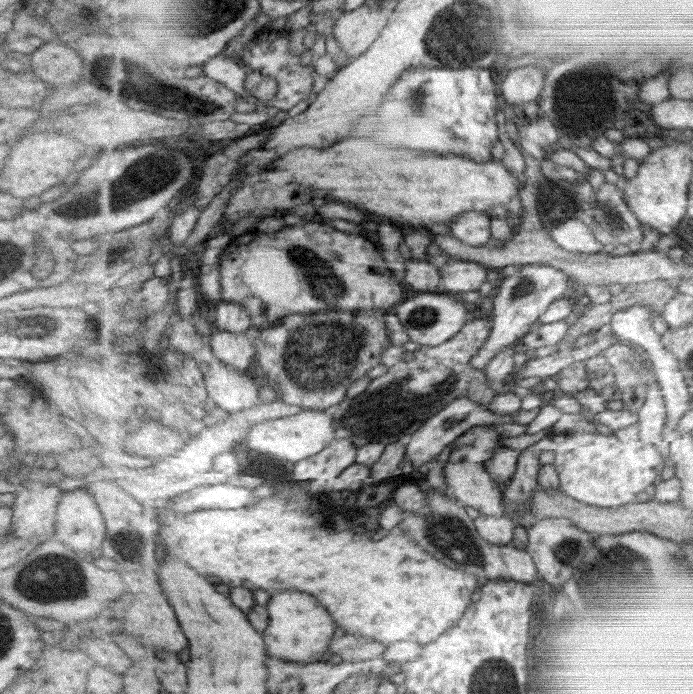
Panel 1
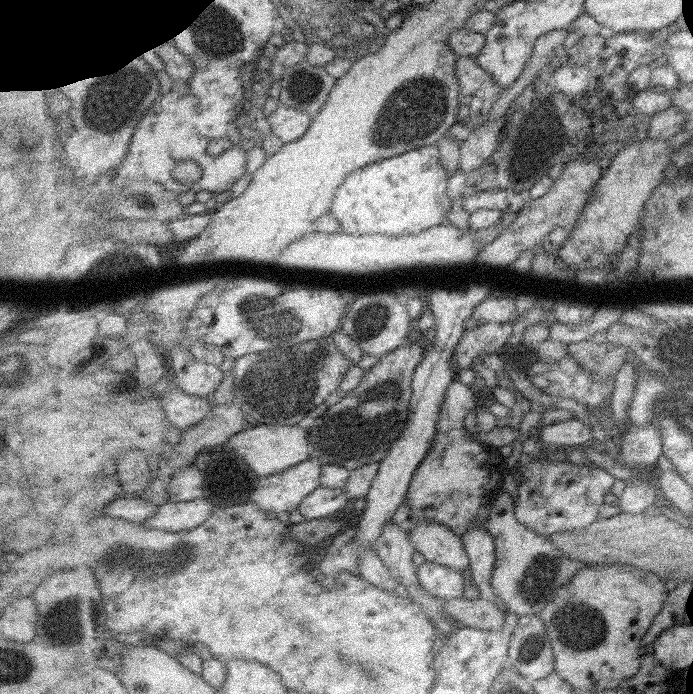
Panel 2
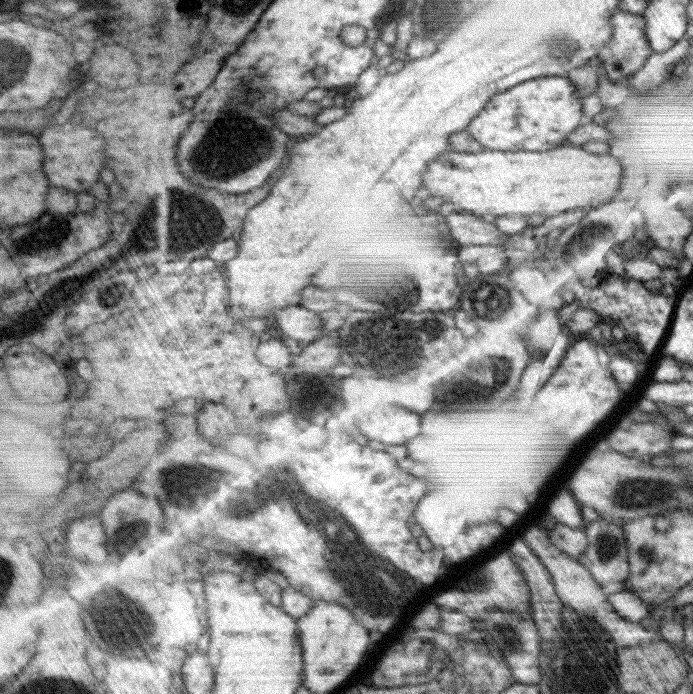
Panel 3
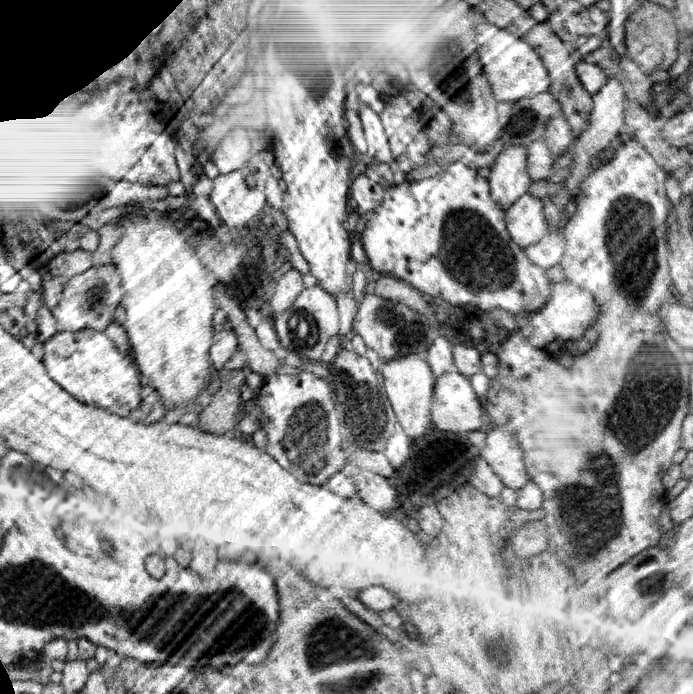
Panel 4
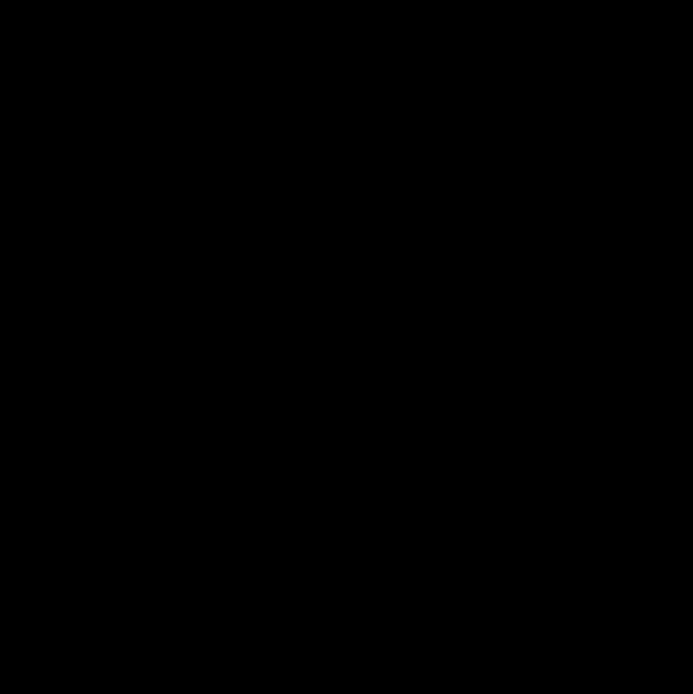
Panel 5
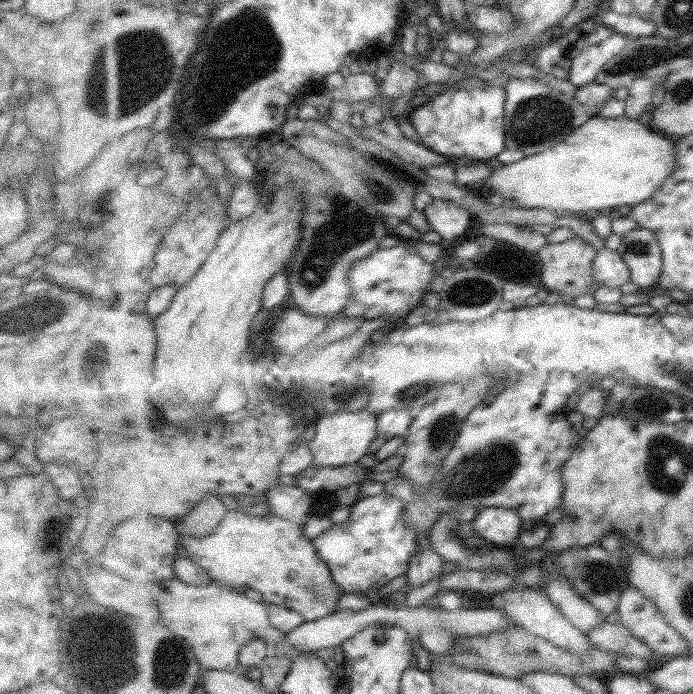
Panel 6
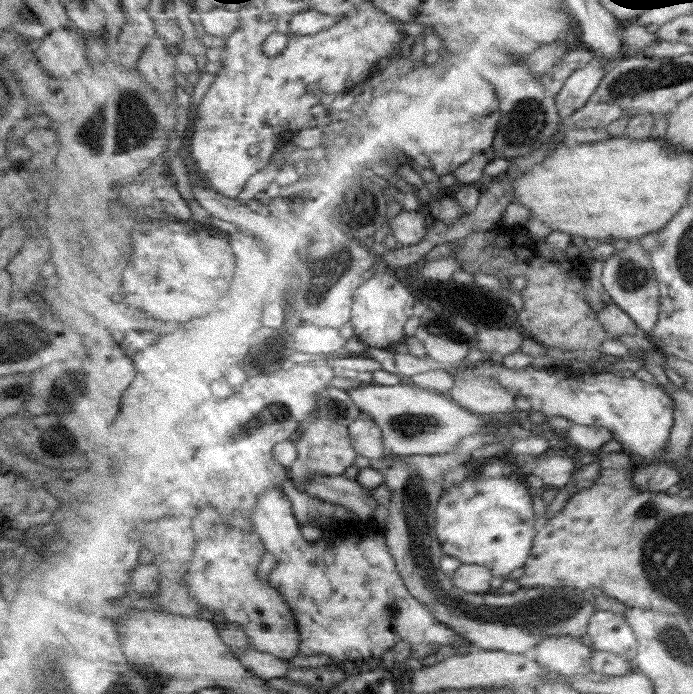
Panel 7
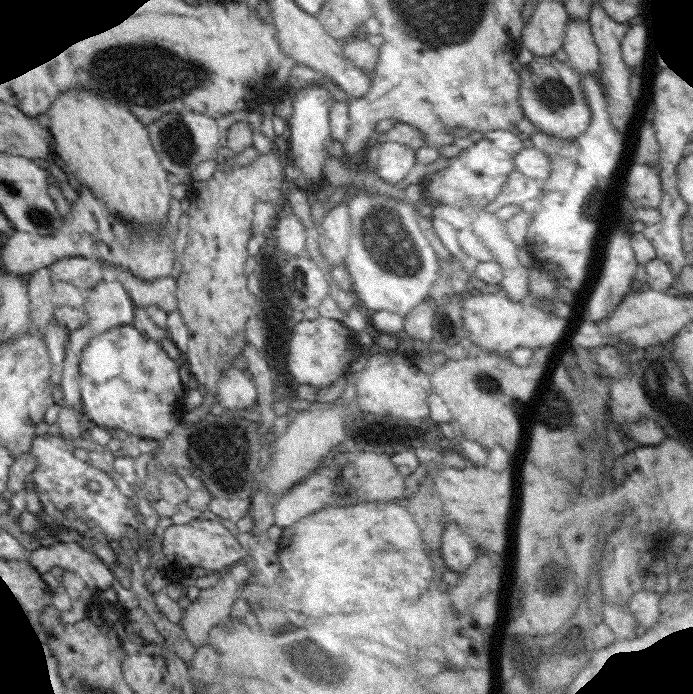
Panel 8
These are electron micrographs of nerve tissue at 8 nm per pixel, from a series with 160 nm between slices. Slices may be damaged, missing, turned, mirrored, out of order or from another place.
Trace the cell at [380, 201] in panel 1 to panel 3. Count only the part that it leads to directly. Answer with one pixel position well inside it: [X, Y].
[567, 179]

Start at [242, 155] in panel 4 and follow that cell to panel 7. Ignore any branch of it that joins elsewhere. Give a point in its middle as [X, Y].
[630, 278]

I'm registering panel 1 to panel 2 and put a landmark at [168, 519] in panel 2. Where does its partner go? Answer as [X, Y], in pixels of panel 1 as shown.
[236, 492]

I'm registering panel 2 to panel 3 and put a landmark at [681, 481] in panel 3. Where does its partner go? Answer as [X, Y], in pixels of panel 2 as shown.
[603, 552]

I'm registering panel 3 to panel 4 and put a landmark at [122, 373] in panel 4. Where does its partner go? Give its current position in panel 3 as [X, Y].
[517, 134]

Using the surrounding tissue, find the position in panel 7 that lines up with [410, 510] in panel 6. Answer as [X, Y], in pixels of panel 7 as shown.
[394, 561]

